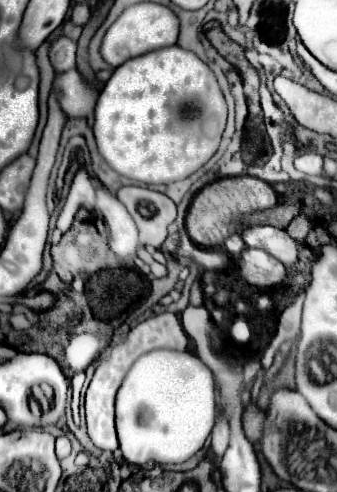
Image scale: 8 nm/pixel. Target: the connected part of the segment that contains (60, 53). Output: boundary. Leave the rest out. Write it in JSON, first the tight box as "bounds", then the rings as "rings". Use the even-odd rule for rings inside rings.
{"bounds":[50,37,76,71],"rings":[[[58,37],[50,49],[50,61],[54,71],[70,71],[76,65],[76,43],[66,37]]]}

